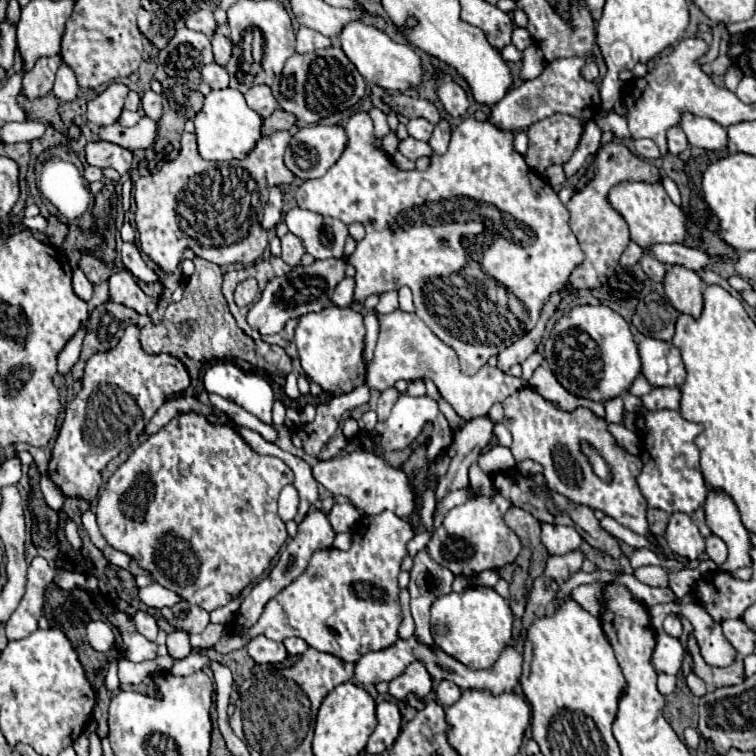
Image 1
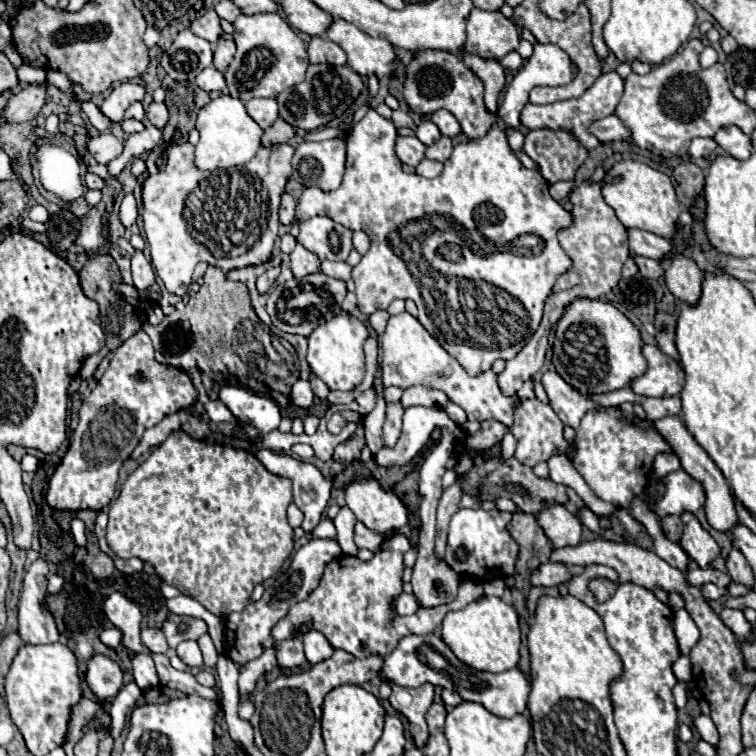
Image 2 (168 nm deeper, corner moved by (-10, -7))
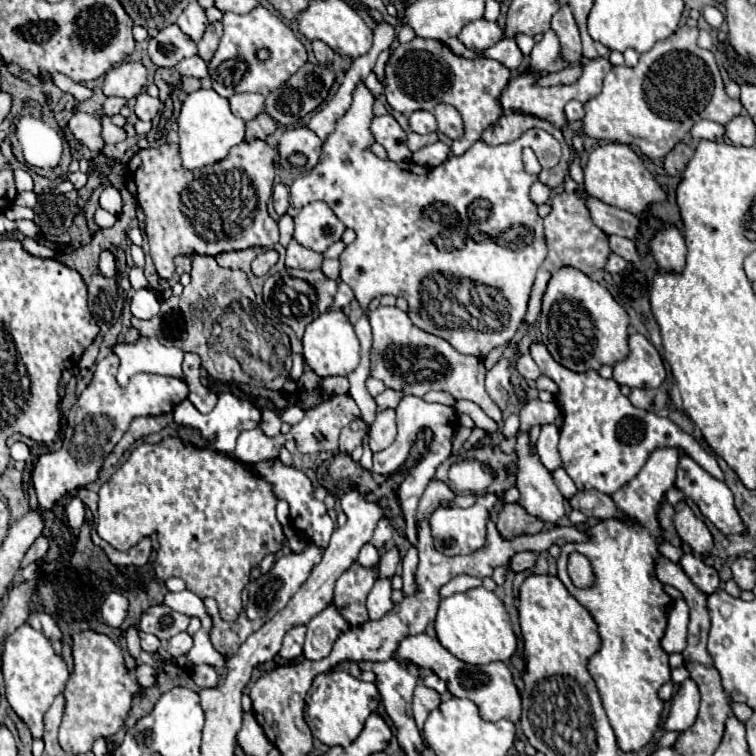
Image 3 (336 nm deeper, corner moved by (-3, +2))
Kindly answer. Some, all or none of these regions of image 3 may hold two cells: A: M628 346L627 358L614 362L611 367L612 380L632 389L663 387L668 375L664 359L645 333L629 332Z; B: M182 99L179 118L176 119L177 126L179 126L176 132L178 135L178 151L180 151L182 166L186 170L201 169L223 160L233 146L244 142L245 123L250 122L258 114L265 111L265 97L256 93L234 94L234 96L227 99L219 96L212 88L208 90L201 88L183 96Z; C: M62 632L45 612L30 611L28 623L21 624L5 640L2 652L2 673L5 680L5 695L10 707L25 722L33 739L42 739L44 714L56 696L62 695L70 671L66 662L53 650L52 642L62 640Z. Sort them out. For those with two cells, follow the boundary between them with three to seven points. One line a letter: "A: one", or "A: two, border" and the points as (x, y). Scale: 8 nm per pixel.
A: one
B: two, border (228, 99), (230, 110), (245, 122)
C: two, border (27, 623), (38, 629), (51, 642)

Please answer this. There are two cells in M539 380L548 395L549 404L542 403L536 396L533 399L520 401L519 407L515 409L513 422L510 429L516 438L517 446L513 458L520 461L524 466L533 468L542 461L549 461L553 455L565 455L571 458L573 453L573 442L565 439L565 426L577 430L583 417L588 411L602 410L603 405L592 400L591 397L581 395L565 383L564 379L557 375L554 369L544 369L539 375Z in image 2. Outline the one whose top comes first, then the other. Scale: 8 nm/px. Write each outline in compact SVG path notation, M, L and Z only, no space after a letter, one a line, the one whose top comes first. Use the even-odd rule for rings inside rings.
M552 368L544 369L539 375L539 380L548 395L549 407L552 407L554 413L562 420L562 424L571 427L572 430L580 427L588 411L603 409L603 405L597 403L596 400L581 395L576 389L565 383L564 379Z
M536 396L533 399L520 401L519 407L515 409L510 429L517 442L513 458L530 468L542 461L549 461L553 455L565 455L571 458L573 442L565 439L564 429L565 426L562 424L562 420L554 413L552 407L549 407L549 404L542 403Z

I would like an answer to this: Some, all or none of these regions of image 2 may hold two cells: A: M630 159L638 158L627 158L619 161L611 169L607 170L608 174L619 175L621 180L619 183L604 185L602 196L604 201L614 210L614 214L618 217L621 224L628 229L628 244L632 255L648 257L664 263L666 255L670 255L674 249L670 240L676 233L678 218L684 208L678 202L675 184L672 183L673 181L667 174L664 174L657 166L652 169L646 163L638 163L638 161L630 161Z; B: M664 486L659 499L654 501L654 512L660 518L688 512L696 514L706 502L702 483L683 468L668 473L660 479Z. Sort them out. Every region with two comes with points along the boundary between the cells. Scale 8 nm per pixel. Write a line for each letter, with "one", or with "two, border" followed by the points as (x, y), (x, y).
A: two, border (628, 229), (639, 228), (641, 230), (648, 230), (669, 240)
B: one

